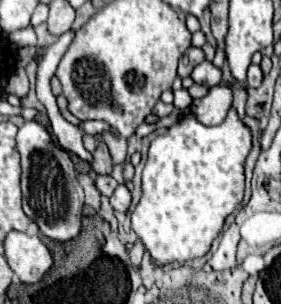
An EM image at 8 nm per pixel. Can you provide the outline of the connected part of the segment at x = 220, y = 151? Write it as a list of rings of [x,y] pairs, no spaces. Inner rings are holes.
[[[232,108],[226,120],[218,126],[202,126],[194,116],[184,116],[150,144],[148,162],[142,172],[142,198],[132,212],[132,230],[150,252],[154,264],[164,266],[172,262],[188,262],[210,250],[210,244],[222,230],[226,216],[242,202],[244,158],[248,156],[250,146],[250,130],[238,120]]]

